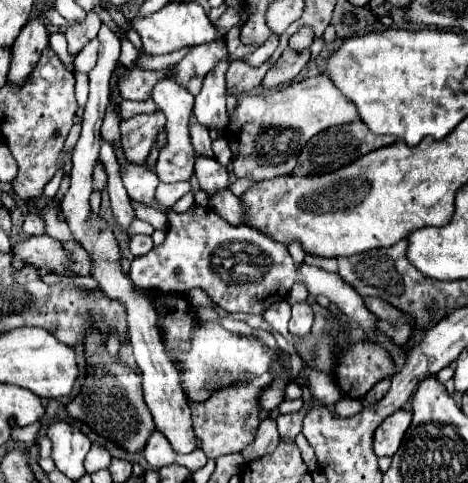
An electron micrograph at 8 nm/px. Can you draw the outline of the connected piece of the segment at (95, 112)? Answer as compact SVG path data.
M101 25L99 29L99 57L97 65L89 71L89 99L83 111L83 125L81 125L81 137L73 149L73 171L71 171L71 185L61 201L61 211L65 215L65 221L71 229L73 239L89 253L91 257L91 277L99 283L99 289L109 297L125 305L127 311L127 325L129 325L129 339L135 351L135 361L143 373L143 391L145 391L145 403L153 415L157 431L167 437L167 441L173 445L177 453L193 453L199 449L197 435L193 433L191 425L191 411L183 397L181 385L179 385L179 373L175 365L171 365L169 355L165 355L165 345L161 343L161 333L157 329L157 311L153 305L153 295L149 289L139 289L133 285L129 275L121 269L121 253L117 239L113 235L113 229L107 221L103 221L99 215L91 213L89 195L93 191L93 169L99 163L99 141L101 141L101 123L107 111L109 103L109 79L111 73L117 67L119 53L121 53L121 41L119 37L107 27Z

